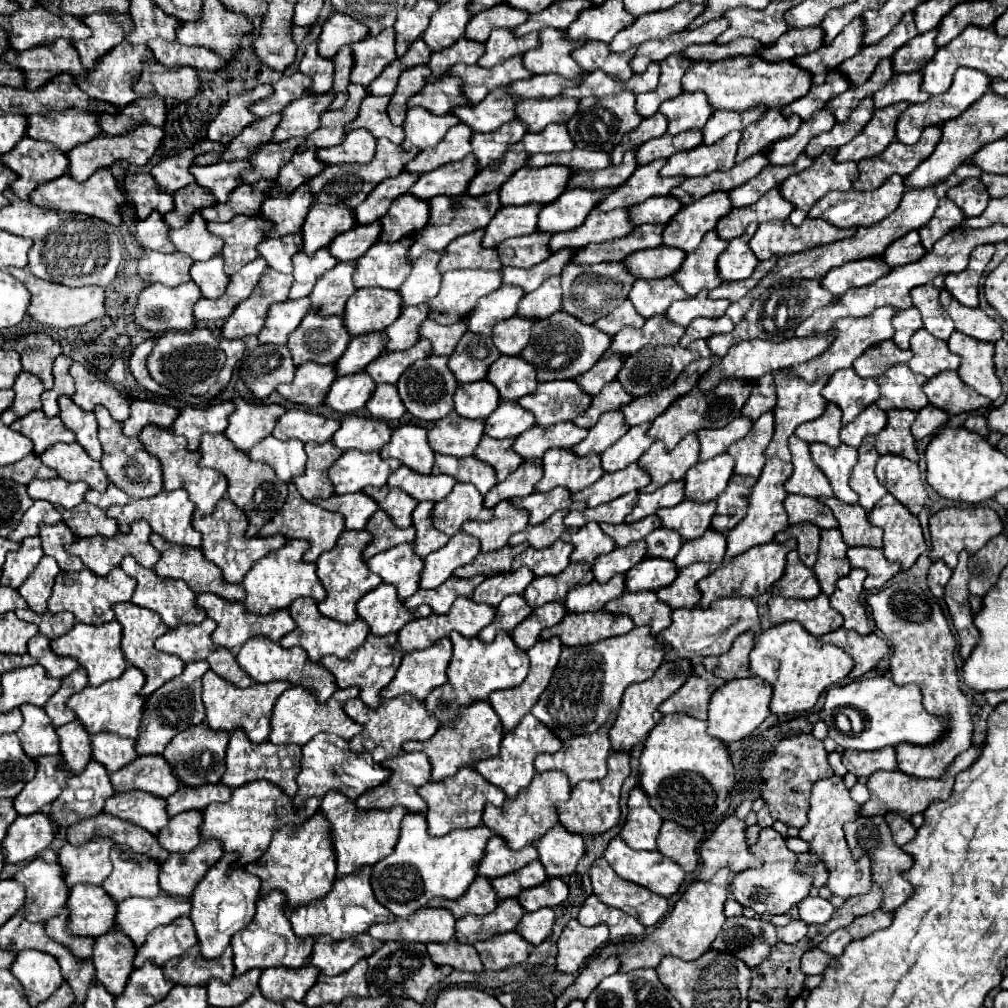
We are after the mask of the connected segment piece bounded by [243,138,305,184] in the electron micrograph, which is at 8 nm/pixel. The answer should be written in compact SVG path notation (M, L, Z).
M293 138L285 142L271 142L251 158L253 170L243 174L245 184L255 184L259 180L277 180L279 170L293 158L295 152L305 144L305 138Z

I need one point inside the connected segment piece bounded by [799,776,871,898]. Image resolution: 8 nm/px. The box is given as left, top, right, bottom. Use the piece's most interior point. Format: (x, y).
(831, 806)

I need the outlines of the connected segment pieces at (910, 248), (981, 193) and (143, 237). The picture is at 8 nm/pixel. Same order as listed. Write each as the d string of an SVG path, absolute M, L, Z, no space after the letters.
M917 232L905 234L903 238L895 240L883 254L883 260L889 266L901 266L901 264L909 264L909 262L917 262L925 256L927 250L923 250L923 244L919 240Z
M979 178L963 180L959 186L955 186L947 192L947 198L951 198L965 212L967 218L983 214L983 210L987 208L987 202L991 200L989 192L985 190L985 186Z
M153 212L149 218L139 220L135 228L135 238L137 242L147 248L147 250L157 250L157 252L175 252L175 246L169 240L169 226L161 218L159 212Z

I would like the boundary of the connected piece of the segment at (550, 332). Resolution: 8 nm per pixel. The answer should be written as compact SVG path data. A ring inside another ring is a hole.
M557 312L549 318L535 322L535 326L531 328L531 342L523 350L521 358L535 366L539 382L555 378L577 378L579 374L593 368L593 364L605 354L609 344L611 344L609 334L603 334L591 324L583 324L581 320L567 312Z

